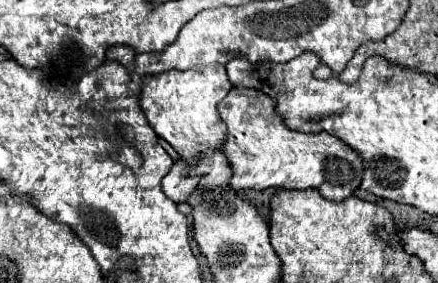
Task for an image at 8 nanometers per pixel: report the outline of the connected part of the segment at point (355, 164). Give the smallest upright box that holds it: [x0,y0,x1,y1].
[217,88,363,200]

